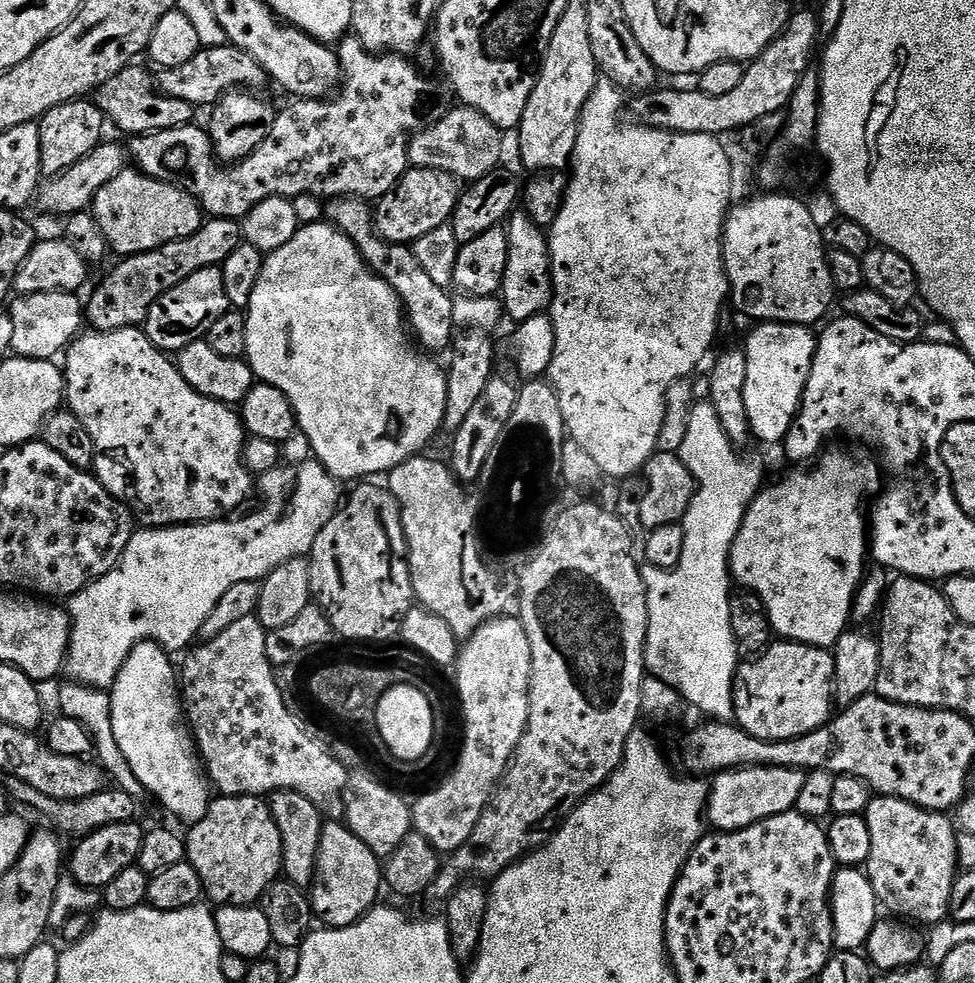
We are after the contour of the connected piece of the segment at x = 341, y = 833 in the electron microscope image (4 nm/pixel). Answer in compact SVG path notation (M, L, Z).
M336 822L325 823L320 835L316 879L310 885L310 899L315 919L321 925L345 928L377 907L380 884L382 888L382 860L362 838L348 829L347 823L332 823Z

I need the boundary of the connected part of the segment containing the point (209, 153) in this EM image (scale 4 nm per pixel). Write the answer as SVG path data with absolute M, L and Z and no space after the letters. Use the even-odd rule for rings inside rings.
M349 34L339 41L338 55L342 77L338 91L323 100L297 99L289 108L281 107L276 113L270 134L266 134L266 138L246 159L225 166L212 147L211 136L203 127L196 128L197 125L191 123L181 128L133 135L130 156L136 159L135 167L156 180L184 188L209 217L217 220L243 221L244 216L250 214L254 206L258 206L258 202L279 196L354 196L369 202L379 201L404 177L410 167L408 143L421 127L420 119L424 116L424 95L428 92L428 84L420 77L419 70L408 61L411 59L407 55L369 52L355 34Z

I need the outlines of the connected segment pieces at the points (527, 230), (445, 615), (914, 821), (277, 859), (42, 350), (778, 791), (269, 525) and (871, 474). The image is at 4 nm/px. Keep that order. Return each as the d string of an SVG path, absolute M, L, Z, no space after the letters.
M524 210L513 211L506 221L510 254L506 254L506 278L498 293L502 312L512 322L545 315L552 307L552 259L545 229L535 224Z
M428 454L411 456L387 473L386 480L388 491L394 494L400 507L415 603L430 614L438 614L438 618L454 630L457 640L469 640L485 620L496 619L508 604L506 589L488 588L481 596L480 604L474 605L476 598L464 573L466 545L463 536L469 533L477 507L474 504L468 508L474 502L467 492L469 489L457 480L443 459L431 460Z
M873 795L866 813L870 826L870 858L866 865L868 881L874 886L879 907L885 913L913 925L940 924L949 919L950 890L958 875L956 859L957 829L945 813L931 812L917 804L893 796Z
M220 796L213 799L208 806L208 813L206 818L202 818L197 824L191 825L186 832L186 860L194 866L194 870L198 870L198 878L202 878L204 883L205 897L210 901L213 900L213 905L223 906L229 904L230 906L242 906L243 904L255 905L267 893L268 889L281 879L284 871L284 836L278 830L278 826L274 822L272 812L268 809L267 803L259 796Z
M43 292L29 296L17 295L16 301L10 304L12 318L12 347L11 351L22 360L50 360L55 361L67 349L68 345L81 335L86 324L86 308L79 300L76 292Z
M757 764L747 768L729 768L711 777L706 805L706 820L717 832L737 832L766 818L791 812L798 802L806 772L802 768L783 768Z
M311 458L301 464L286 464L259 473L258 492L264 495L264 505L249 516L240 514L235 518L211 520L209 524L180 524L177 528L141 527L133 531L132 540L114 570L67 601L66 611L72 622L67 675L72 675L69 677L75 683L108 690L118 678L118 670L122 670L126 658L130 658L130 650L134 650L141 640L153 640L169 654L183 653L199 637L206 618L210 618L214 606L218 606L222 594L226 594L234 582L263 581L265 576L282 566L282 562L307 557L311 553L318 534L322 534L322 526L326 526L342 506L340 488L341 481L335 480L319 460Z
M825 451L819 457L817 468L812 468L809 472L792 472L789 476L781 478L777 484L769 483L761 487L756 493L752 503L749 504L742 526L732 543L730 558L728 559L728 571L735 583L741 589L754 592L756 597L764 604L764 609L768 615L768 620L772 624L772 631L777 637L784 640L792 640L796 644L811 644L813 648L831 649L838 642L838 638L849 627L848 622L853 619L852 606L855 602L856 593L859 591L866 575L864 563L870 560L870 524L866 519L866 504L864 499L875 497L882 488L882 468L875 459L871 460L864 452L828 452Z

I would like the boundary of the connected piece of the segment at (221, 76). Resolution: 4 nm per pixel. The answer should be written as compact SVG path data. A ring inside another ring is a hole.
M231 46L201 47L200 52L194 54L194 58L190 58L190 62L186 62L182 66L165 68L159 75L160 93L170 98L178 98L182 102L190 102L194 106L200 106L200 104L212 106L221 96L230 91L260 90L263 84L269 83L266 70L254 58L250 58L250 54Z

